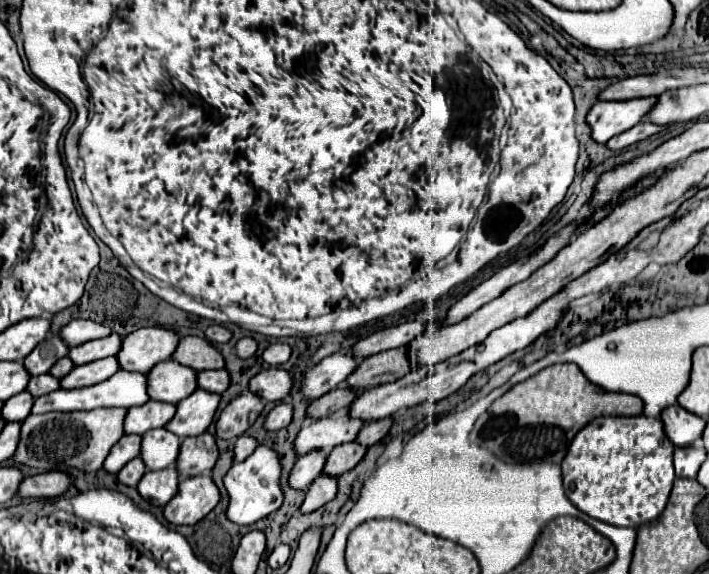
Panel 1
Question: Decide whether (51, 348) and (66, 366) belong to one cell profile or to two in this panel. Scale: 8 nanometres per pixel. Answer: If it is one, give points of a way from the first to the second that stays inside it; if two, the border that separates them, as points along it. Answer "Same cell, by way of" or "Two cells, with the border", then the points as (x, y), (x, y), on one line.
Two cells, with the border (49, 373), (49, 370), (51, 370), (51, 368), (61, 358), (64, 358), (65, 356), (69, 355)

